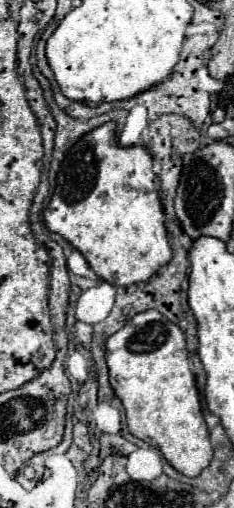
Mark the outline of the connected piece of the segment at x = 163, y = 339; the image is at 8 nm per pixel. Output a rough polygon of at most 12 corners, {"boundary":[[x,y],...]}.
{"boundary":[[156,310],[108,338],[128,430],[180,474],[212,460],[184,332]]}

